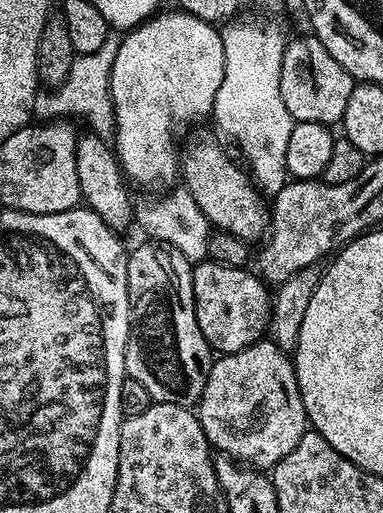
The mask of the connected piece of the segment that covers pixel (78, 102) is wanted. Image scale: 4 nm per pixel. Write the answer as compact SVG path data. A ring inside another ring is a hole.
M111 34L107 38L107 42L103 42L103 46L99 46L99 50L95 50L91 54L83 54L82 56L74 55L73 65L71 70L67 74L67 78L61 83L61 87L50 91L48 93L49 98L45 101L42 99L39 104L39 116L42 116L42 121L49 122L54 118L69 118L65 116L71 116L73 114L82 116L87 123L90 124L90 129L97 132L103 132L103 129L107 130L114 127L113 114L109 109L109 102L107 99L110 70L112 70L112 63L115 61L116 51L119 50L122 37L117 34Z

